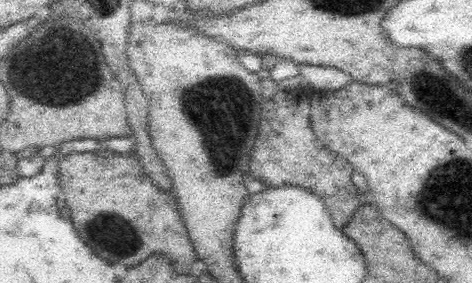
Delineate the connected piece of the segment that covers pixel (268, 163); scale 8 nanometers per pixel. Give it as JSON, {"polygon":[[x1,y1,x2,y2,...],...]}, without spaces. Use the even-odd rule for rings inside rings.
{"polygon":[[304,88,278,90,264,101,262,111,249,165,253,178,271,183,271,187,291,185,311,189,327,207,334,226,341,229,345,227,359,207,358,189,351,181,353,169,349,161,321,147,322,143,310,124,309,93]]}

